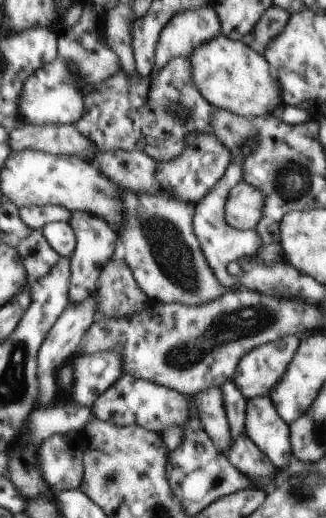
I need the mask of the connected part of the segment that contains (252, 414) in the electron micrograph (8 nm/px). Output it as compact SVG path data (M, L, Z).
M269 396L245 402L243 433L257 444L276 469L286 468L294 460L289 424L277 414Z

